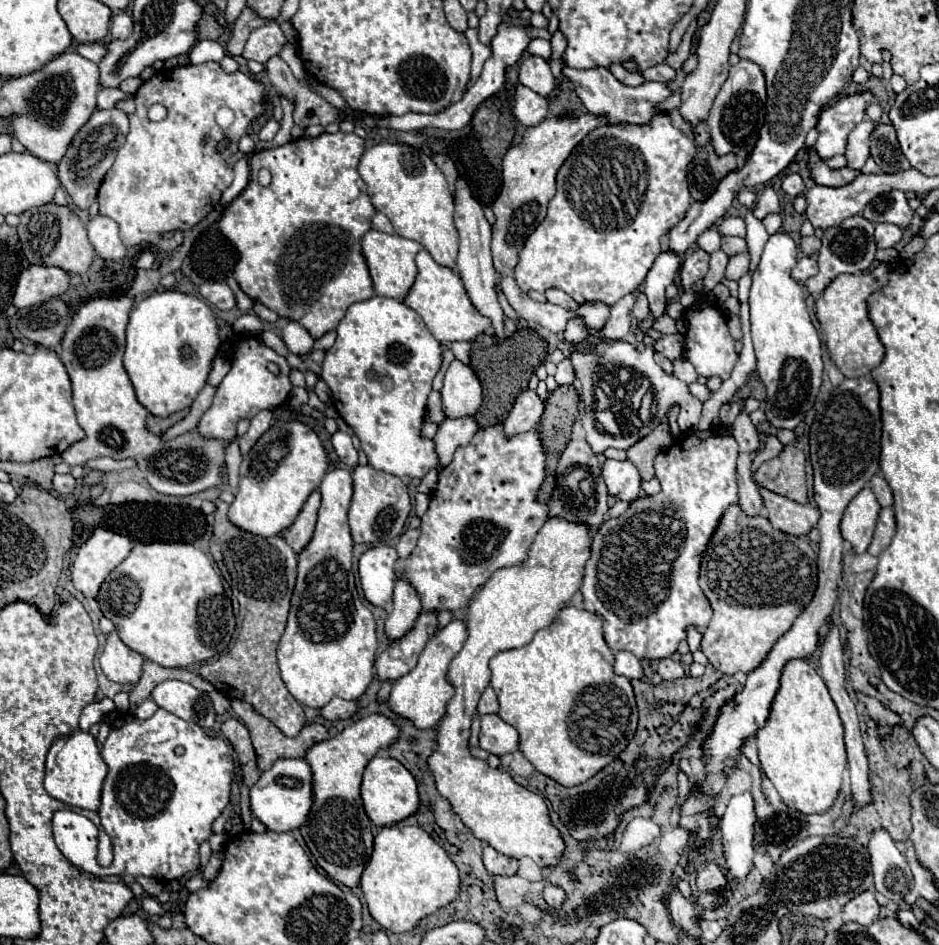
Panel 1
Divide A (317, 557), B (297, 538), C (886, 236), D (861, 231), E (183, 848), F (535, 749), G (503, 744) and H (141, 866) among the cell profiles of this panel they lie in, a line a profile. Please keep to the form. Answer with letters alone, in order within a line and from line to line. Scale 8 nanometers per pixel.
A
B
C
D
E H
F
G

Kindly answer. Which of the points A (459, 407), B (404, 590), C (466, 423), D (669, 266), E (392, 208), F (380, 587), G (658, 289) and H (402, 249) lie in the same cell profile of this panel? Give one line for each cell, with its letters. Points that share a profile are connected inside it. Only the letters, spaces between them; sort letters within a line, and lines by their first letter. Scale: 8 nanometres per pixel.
A
B
C
D G
E
F
H

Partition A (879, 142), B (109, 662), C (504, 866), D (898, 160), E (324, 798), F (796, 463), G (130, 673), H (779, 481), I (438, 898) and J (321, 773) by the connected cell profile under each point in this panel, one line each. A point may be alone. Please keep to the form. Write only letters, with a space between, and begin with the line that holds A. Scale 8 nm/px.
A D
B G
C
E J
F H
I

